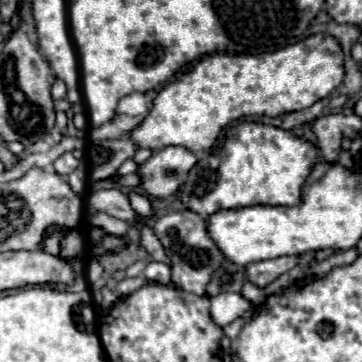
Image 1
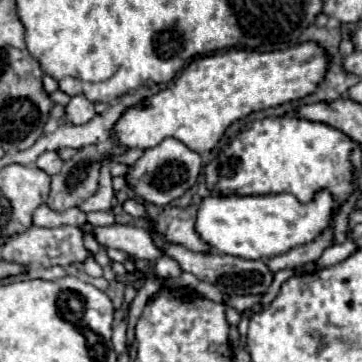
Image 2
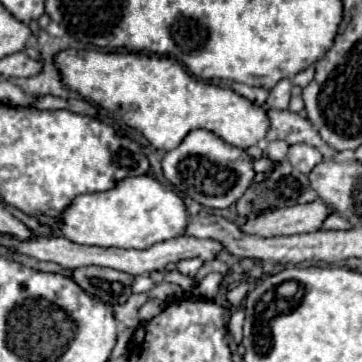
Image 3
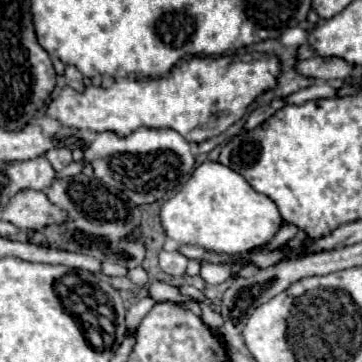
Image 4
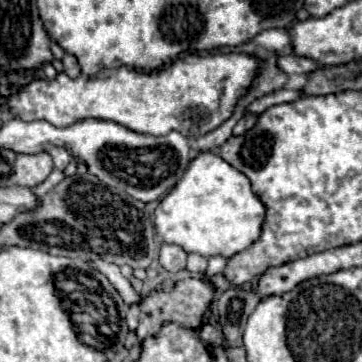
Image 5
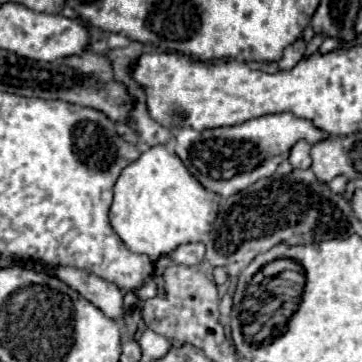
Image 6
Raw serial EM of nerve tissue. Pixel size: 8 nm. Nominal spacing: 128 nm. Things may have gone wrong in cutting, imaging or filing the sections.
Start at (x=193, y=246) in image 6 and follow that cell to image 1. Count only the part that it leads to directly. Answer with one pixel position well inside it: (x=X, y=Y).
(x=159, y=271)

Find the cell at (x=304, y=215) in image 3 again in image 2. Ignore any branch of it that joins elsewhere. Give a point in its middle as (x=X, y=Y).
(x=138, y=242)

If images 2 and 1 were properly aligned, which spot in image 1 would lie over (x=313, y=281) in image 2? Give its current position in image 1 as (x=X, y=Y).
(x=306, y=282)

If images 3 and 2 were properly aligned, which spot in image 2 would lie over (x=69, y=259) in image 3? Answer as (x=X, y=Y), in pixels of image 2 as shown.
(x=292, y=259)

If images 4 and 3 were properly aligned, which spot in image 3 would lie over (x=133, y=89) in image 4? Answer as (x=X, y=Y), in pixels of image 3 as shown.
(x=228, y=89)

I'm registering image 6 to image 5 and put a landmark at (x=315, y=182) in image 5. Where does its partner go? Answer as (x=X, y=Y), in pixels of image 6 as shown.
(x=46, y=182)

